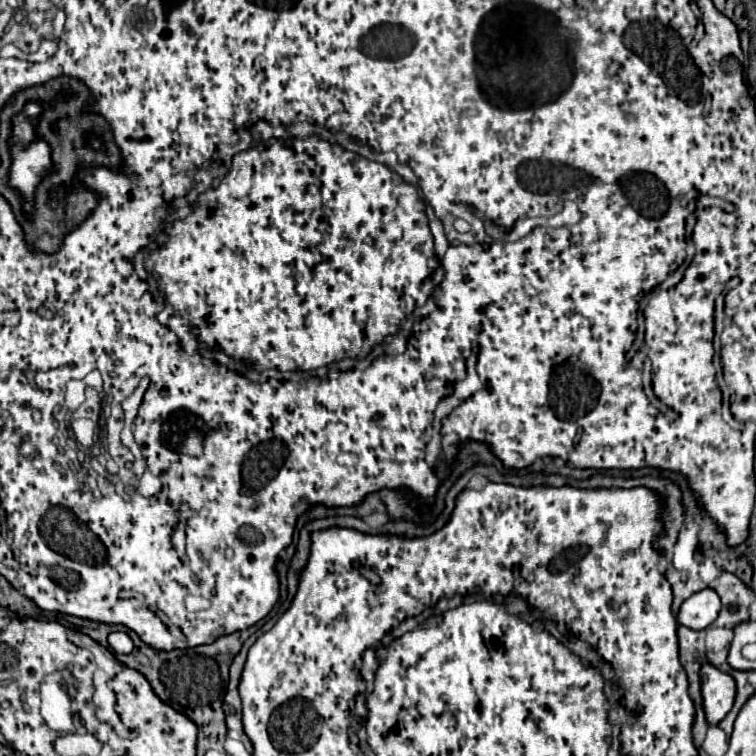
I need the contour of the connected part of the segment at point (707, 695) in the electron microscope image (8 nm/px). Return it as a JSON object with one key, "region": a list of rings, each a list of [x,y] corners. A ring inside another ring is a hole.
{"region":[[[710,662],[702,664],[700,678],[702,678],[706,720],[708,724],[718,724],[732,710],[736,696],[736,682],[730,674],[718,670]]]}

